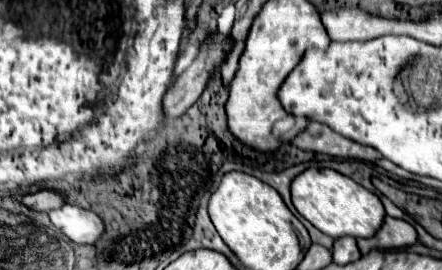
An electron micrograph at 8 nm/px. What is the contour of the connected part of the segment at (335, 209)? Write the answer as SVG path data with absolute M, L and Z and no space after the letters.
M307 168L301 172L291 182L291 198L297 212L331 238L371 238L385 218L385 208L373 192L331 168Z

